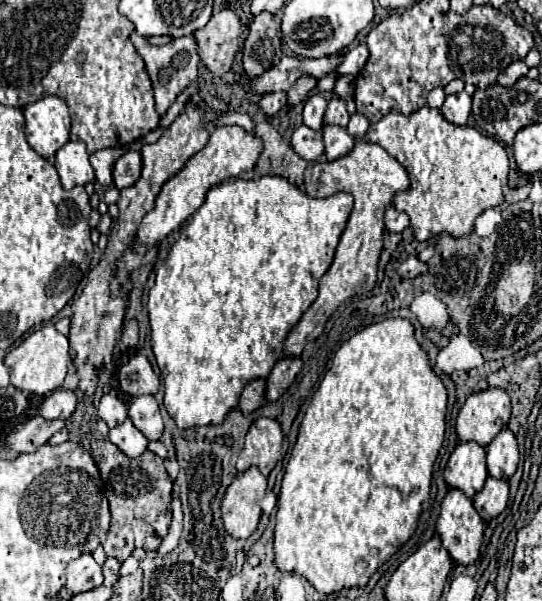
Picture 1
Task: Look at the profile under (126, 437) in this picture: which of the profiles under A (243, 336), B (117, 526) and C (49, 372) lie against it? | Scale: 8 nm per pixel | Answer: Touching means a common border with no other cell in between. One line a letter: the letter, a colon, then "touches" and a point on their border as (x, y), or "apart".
A: apart
B: touches (123, 451)
C: apart

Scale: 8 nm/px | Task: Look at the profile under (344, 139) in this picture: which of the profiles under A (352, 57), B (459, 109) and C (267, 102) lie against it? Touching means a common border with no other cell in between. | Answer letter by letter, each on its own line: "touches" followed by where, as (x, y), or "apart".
A: apart
B: apart
C: apart

